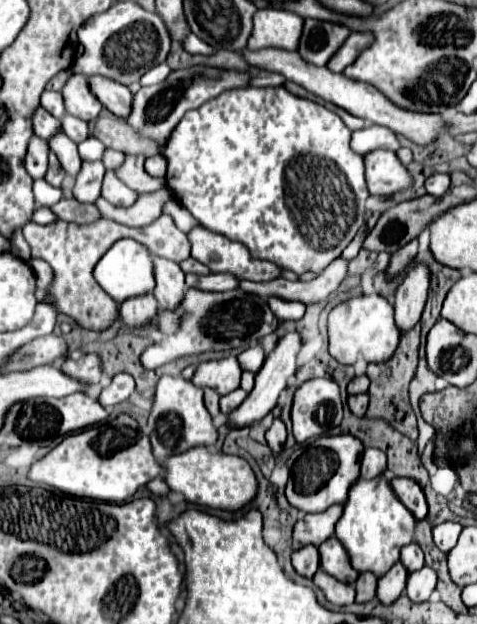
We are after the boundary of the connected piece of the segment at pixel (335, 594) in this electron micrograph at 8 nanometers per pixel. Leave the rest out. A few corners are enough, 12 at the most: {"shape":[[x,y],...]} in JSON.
{"shape":[[318,569],[314,585],[326,601],[344,607],[354,603],[354,587]]}

